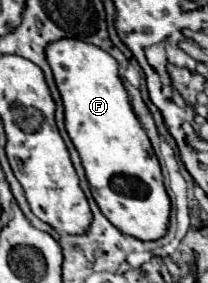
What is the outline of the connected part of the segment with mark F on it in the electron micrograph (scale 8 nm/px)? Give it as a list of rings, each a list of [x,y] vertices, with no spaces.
[[[59,39],[45,49],[65,109],[65,129],[81,157],[93,199],[103,215],[123,233],[141,241],[159,239],[169,225],[171,201],[153,147],[137,121],[119,79],[117,61],[97,45]]]

